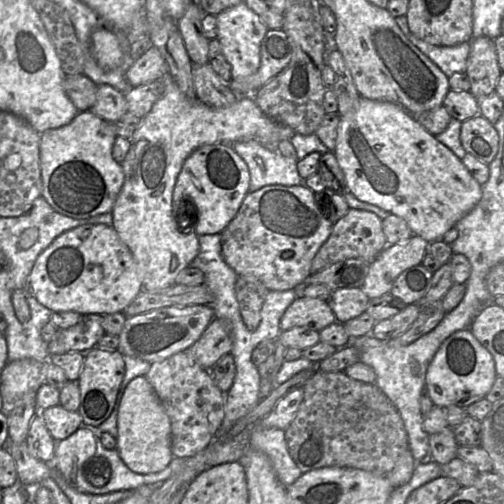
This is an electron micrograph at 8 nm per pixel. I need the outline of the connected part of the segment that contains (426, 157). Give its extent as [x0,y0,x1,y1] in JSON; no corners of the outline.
[333,96,482,243]

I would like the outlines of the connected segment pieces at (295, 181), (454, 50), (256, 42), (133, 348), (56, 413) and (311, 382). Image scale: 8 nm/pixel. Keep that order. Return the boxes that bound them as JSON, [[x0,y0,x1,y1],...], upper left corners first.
[[230,140,304,192],[408,36,472,78],[216,3,268,79],[118,305,215,363],[39,404,83,441],[284,370,409,475]]

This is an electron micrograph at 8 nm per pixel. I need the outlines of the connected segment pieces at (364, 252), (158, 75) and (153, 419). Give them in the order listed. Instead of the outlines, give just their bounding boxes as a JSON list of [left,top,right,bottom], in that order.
[[311,208,387,274],[125,45,168,87],[116,376,174,474]]

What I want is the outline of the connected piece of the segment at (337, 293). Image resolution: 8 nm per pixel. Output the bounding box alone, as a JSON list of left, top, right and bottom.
[327,287,370,323]

